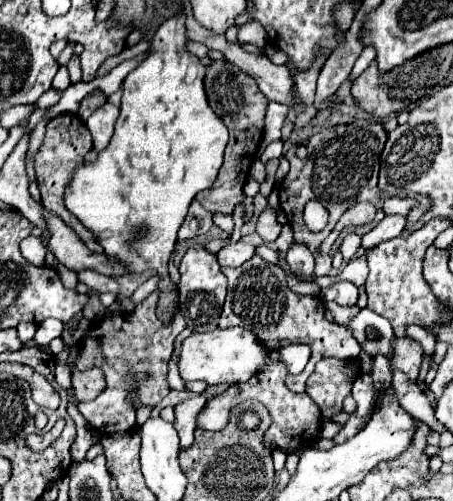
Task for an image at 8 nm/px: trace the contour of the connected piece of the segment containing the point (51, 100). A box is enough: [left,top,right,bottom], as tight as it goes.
[34,88,64,110]

